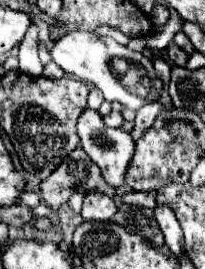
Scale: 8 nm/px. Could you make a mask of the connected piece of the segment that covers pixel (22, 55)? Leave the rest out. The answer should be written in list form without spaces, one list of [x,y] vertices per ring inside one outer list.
[[[31,26],[19,48],[19,70],[39,76],[43,72],[43,64],[37,54],[37,26]]]

